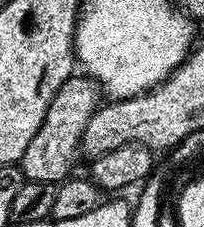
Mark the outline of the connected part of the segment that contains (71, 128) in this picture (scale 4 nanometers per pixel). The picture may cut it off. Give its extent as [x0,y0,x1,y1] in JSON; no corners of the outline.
[17,75,101,183]

